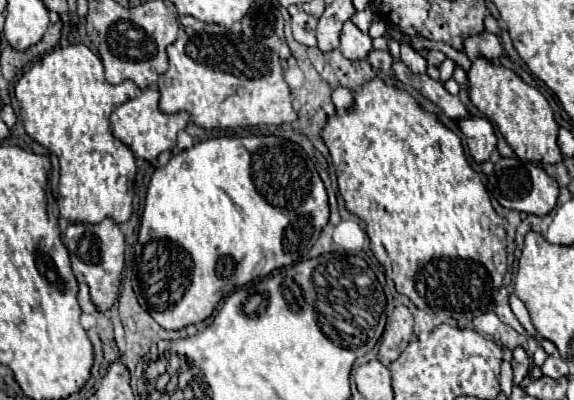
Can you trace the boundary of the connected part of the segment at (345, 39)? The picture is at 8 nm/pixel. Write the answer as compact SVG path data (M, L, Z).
M348 19L340 31L340 47L338 49L346 59L366 59L368 51L372 49L372 39L370 39L370 35L362 33Z

